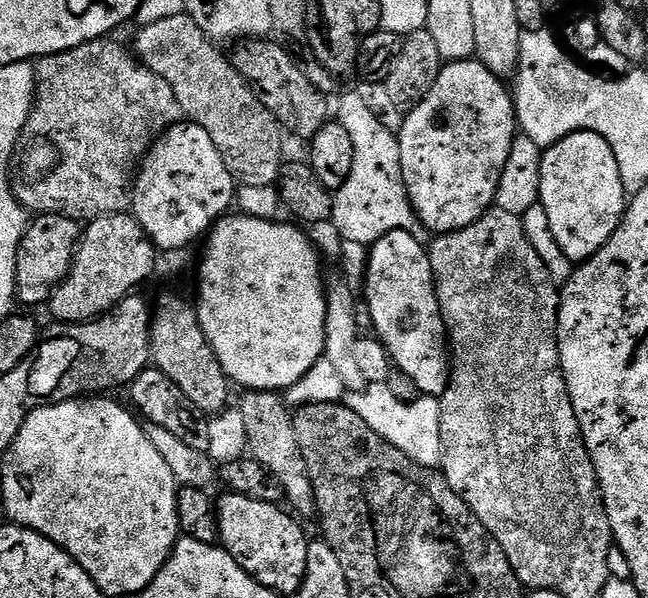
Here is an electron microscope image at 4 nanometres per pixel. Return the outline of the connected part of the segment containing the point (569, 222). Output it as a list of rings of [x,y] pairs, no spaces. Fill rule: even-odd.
[[[581,130],[563,136],[557,144],[543,153],[540,162],[540,184],[538,203],[546,210],[546,218],[550,220],[550,230],[558,242],[558,246],[573,262],[583,262],[614,235],[620,227],[626,211],[626,193],[624,183],[618,174],[618,162],[614,158],[614,150],[606,138],[597,132]],[[552,158],[566,158],[566,168],[570,174],[580,170],[580,180],[556,178],[556,170],[550,162]],[[570,158],[592,158],[592,164],[570,162]]]

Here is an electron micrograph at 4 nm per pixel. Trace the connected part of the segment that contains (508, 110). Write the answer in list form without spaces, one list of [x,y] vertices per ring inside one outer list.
[[[479,59],[445,63],[428,95],[409,111],[413,112],[405,118],[400,132],[398,130],[400,174],[408,200],[419,217],[419,223],[424,228],[433,228],[433,233],[453,232],[471,224],[497,195],[503,167],[518,136],[514,96],[509,89],[508,92],[504,89],[504,84],[505,81]]]

